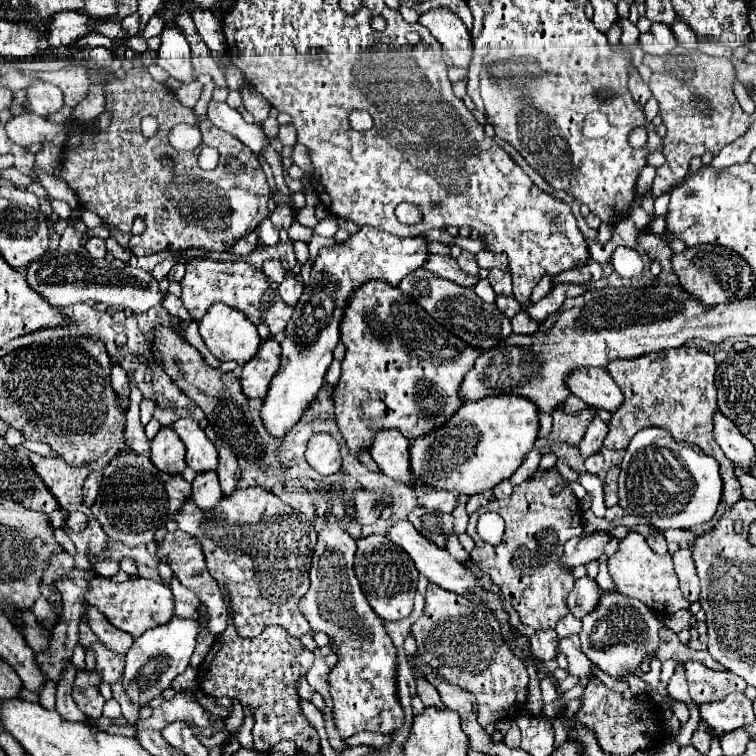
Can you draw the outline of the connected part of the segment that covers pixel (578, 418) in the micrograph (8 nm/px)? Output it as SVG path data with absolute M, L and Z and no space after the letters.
M586 407L584 411L580 411L576 415L568 415L564 409L556 409L552 413L554 427L552 427L548 441L562 441L568 445L578 445L594 417L596 417L594 407Z

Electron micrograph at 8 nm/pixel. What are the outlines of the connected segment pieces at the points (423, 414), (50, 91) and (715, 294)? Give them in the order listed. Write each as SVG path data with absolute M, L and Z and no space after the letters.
M366 283L364 287L360 287L360 291L356 291L356 295L352 295L352 303L348 303L348 311L344 313L344 323L340 325L340 339L342 343L346 345L346 357L342 361L342 377L340 381L334 385L334 393L332 393L332 399L334 399L334 415L336 415L336 425L350 449L352 455L360 455L362 451L370 451L372 449L372 443L376 439L376 433L380 429L398 429L402 435L406 435L410 441L418 439L418 437L424 437L424 435L430 435L432 431L436 431L438 427L442 427L460 407L462 407L462 397L460 397L460 385L464 381L464 375L468 371L472 371L474 367L474 361L480 357L480 353L484 353L482 349L478 347L472 347L468 345L466 341L462 341L460 337L452 335L446 327L442 327L440 323L436 323L420 305L416 305L412 299L404 297L404 293L396 287L388 287L386 283Z
M36 81L26 89L26 101L30 103L30 109L40 117L50 117L64 107L62 91L56 85L44 81Z
M696 245L692 249L686 249L684 253L678 253L672 257L674 271L682 283L682 287L704 307L716 307L722 303L734 303L744 301L752 293L754 279L748 265L744 265L744 259L740 259L734 251L728 251L720 245Z

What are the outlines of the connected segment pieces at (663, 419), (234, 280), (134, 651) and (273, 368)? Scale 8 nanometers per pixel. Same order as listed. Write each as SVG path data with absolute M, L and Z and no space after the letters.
M676 347L668 351L656 351L652 355L642 355L636 359L612 361L608 363L608 373L624 393L624 405L620 411L612 413L608 425L608 435L604 447L608 449L626 449L630 439L646 427L662 427L670 431L676 441L688 441L698 445L706 455L714 457L720 463L720 475L724 481L722 503L732 507L742 499L742 487L734 475L732 461L722 453L720 445L714 441L714 415L718 413L716 405L716 387L714 387L714 357L696 347Z
M194 259L186 265L186 275L180 283L182 283L182 303L190 311L194 321L200 321L208 311L208 307L218 301L236 307L238 311L248 315L248 319L252 319L256 325L266 323L272 335L282 333L292 317L292 307L286 305L278 295L278 285L270 281L264 275L264 271L250 267L242 261L218 263L210 259Z
M198 611L192 619L180 619L172 617L170 623L162 627L154 627L146 631L144 635L136 637L130 651L126 653L126 667L124 667L124 691L132 703L138 707L146 707L154 697L162 695L162 691L172 687L172 681L184 673L184 669L190 665L192 651L196 647L196 635L198 635Z
M274 337L266 339L260 345L254 359L250 359L242 367L240 383L242 383L242 391L246 397L260 397L262 399L268 393L268 385L280 367L280 359L282 359L280 343Z

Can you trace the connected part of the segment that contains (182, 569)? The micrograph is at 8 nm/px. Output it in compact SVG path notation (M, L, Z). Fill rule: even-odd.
M176 531L176 533L168 533L164 543L158 547L158 555L162 561L166 561L174 575L186 585L190 587L198 599L206 605L208 613L210 613L210 621L208 621L208 629L212 635L218 635L224 627L226 627L226 619L228 619L228 607L222 603L222 595L220 595L220 589L218 589L218 583L216 579L212 579L210 571L208 571L208 565L206 565L206 557L204 557L204 551L202 551L202 545L196 537L184 533L184 531Z

